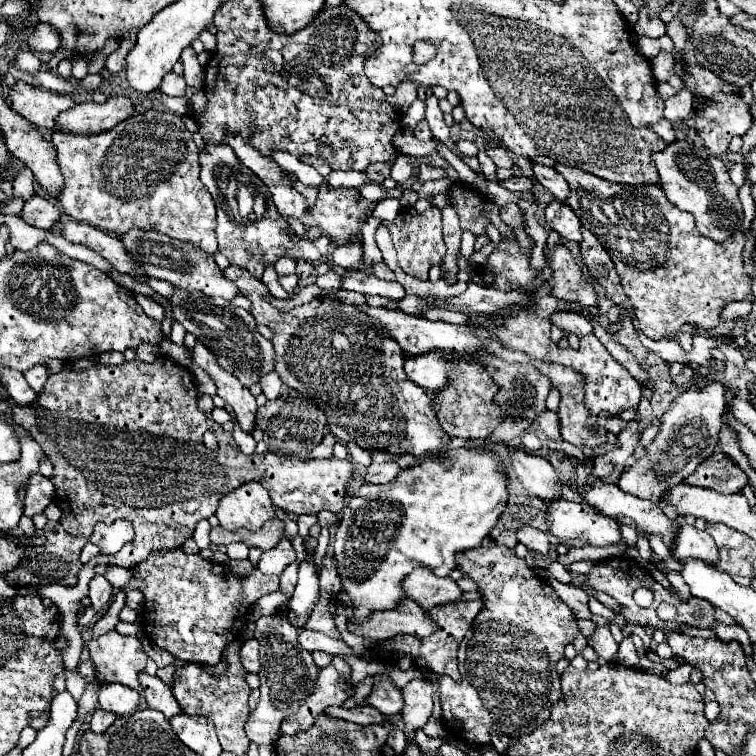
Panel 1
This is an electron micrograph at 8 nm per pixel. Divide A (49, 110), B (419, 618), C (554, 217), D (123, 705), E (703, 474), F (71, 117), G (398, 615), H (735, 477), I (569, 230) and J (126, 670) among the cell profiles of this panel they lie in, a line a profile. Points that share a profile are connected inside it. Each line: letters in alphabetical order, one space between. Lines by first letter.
A
B G
C I
D
E H
F
J

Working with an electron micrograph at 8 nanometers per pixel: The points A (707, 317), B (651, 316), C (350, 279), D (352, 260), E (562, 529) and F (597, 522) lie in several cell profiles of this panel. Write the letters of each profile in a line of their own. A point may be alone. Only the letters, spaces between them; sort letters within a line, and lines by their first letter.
A B
C
D
E F

